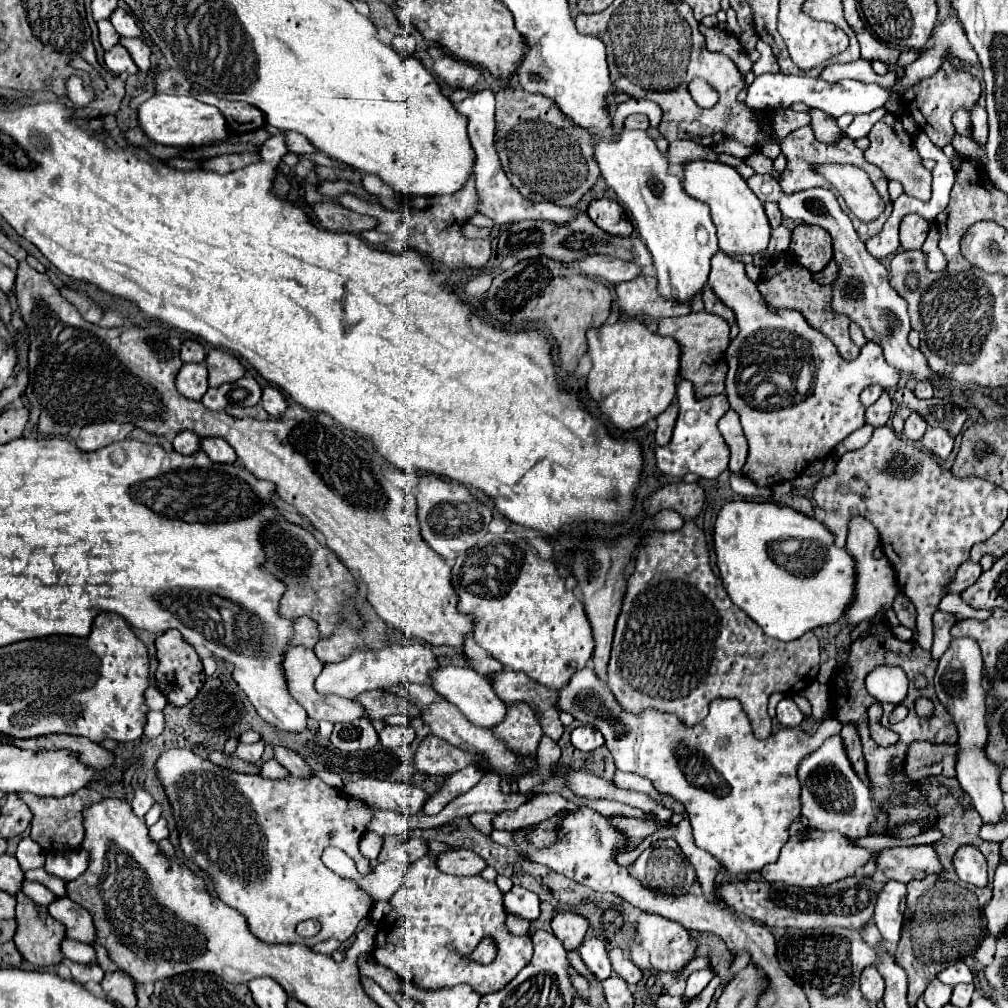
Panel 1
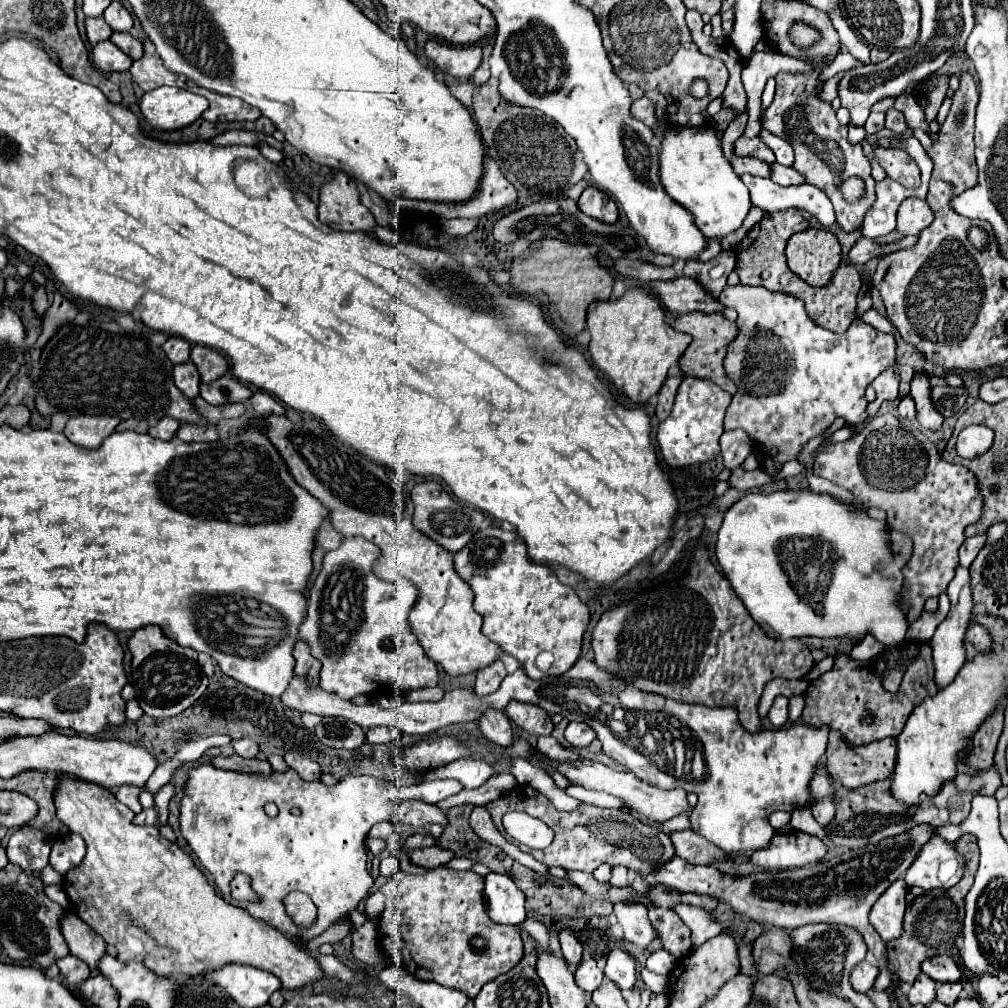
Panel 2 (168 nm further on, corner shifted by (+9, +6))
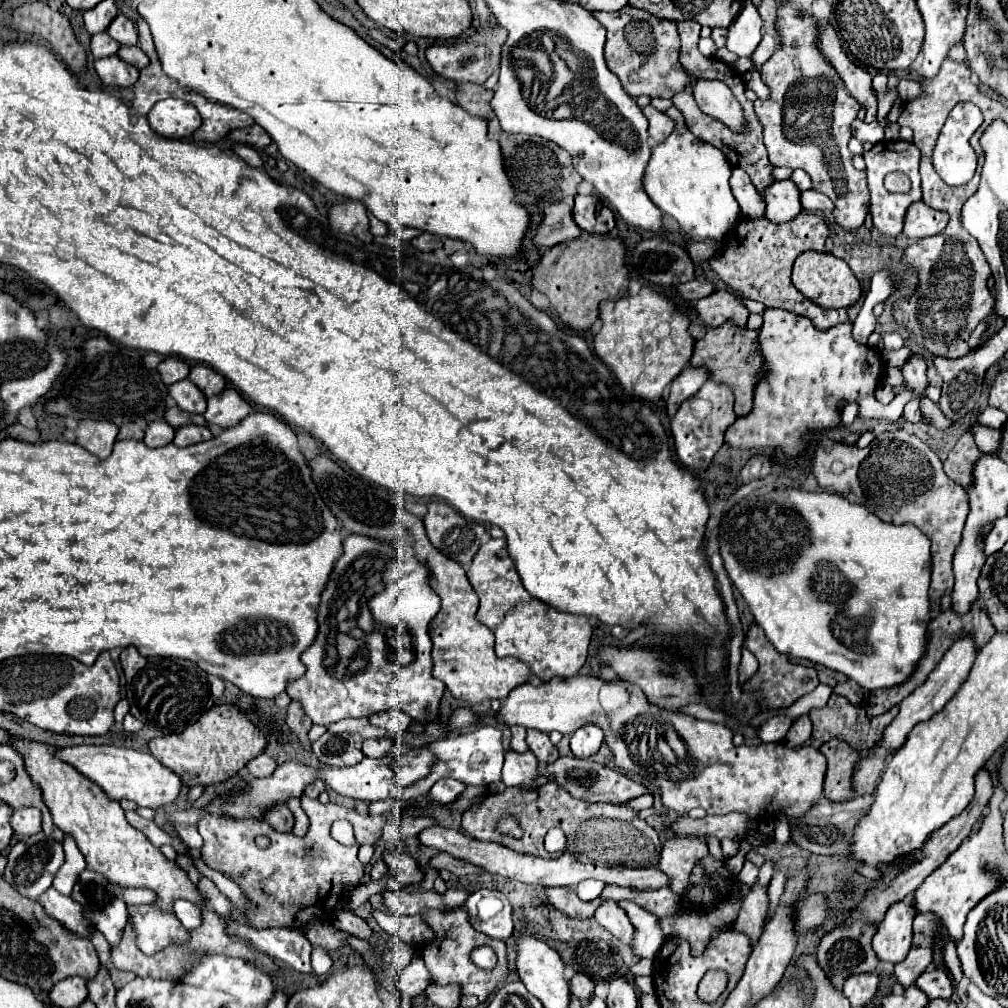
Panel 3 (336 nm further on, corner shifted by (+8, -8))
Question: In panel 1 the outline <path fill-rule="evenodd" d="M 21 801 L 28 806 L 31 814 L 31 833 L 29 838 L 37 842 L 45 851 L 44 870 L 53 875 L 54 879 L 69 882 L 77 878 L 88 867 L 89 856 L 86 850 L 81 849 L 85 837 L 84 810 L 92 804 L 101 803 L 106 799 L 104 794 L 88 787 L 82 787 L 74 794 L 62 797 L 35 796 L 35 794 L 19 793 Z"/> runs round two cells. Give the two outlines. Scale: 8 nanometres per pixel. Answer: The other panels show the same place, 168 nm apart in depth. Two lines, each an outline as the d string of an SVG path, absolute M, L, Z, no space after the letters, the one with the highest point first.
M82 787L74 794L67 794L62 797L35 796L35 794L19 793L21 801L28 806L31 814L31 833L29 838L37 842L45 853L49 852L71 852L81 849L85 837L84 810L92 804L101 803L106 799L104 794L88 787Z
M86 850L71 852L49 852L45 855L44 870L53 875L54 879L69 882L77 878L88 867L89 856Z

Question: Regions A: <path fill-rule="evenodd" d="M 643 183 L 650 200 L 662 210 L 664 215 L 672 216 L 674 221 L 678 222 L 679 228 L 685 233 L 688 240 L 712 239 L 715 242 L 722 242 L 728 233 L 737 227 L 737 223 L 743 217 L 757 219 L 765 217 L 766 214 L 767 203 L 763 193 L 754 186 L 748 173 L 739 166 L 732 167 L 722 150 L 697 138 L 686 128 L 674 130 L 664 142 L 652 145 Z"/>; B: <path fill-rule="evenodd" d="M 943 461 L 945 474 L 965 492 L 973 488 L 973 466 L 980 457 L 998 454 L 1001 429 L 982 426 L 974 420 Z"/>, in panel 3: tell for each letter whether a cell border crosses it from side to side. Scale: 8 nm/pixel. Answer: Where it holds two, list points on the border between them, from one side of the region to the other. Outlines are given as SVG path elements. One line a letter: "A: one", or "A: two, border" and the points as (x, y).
A: two, border (733, 167), (728, 183), (731, 194), (743, 216)
B: two, border (968, 431), (973, 435), (975, 444), (985, 454)

